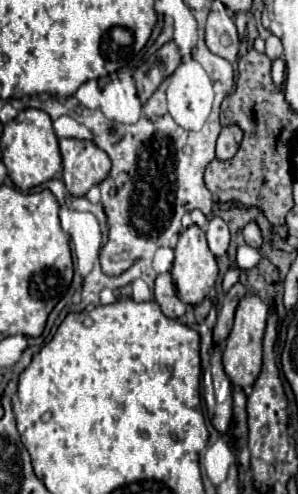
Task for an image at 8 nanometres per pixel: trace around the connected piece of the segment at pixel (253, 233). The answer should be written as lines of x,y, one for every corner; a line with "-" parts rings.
252,220
248,222
244,228
242,228
242,234
244,234
244,240
246,244
250,244
252,248
260,248
262,246
262,232
258,228
258,224

